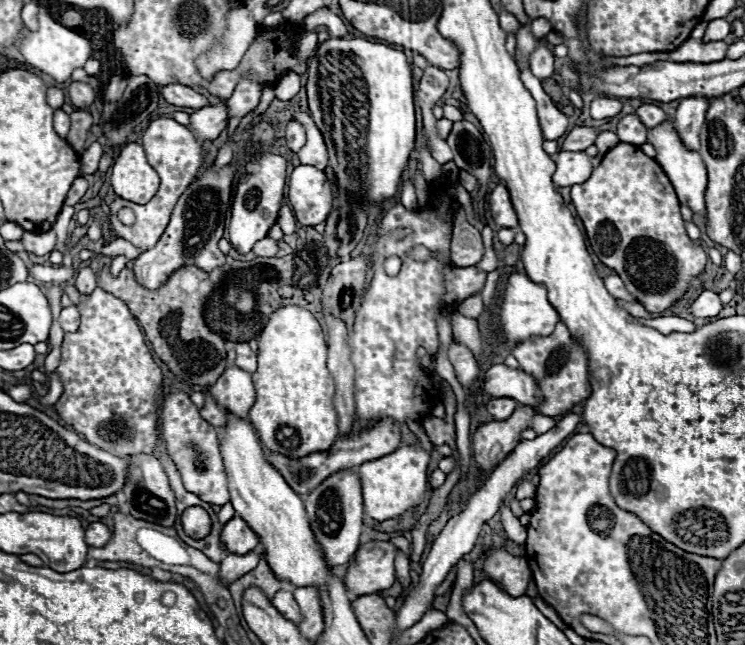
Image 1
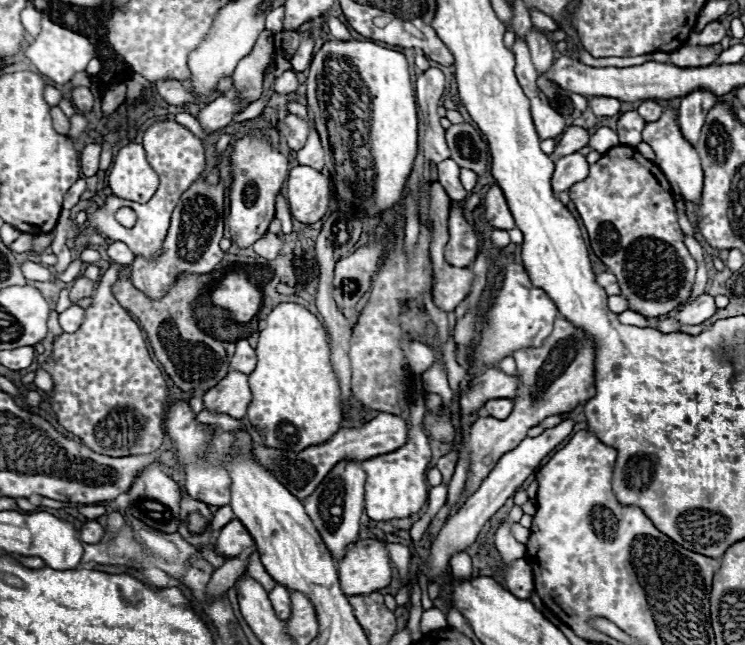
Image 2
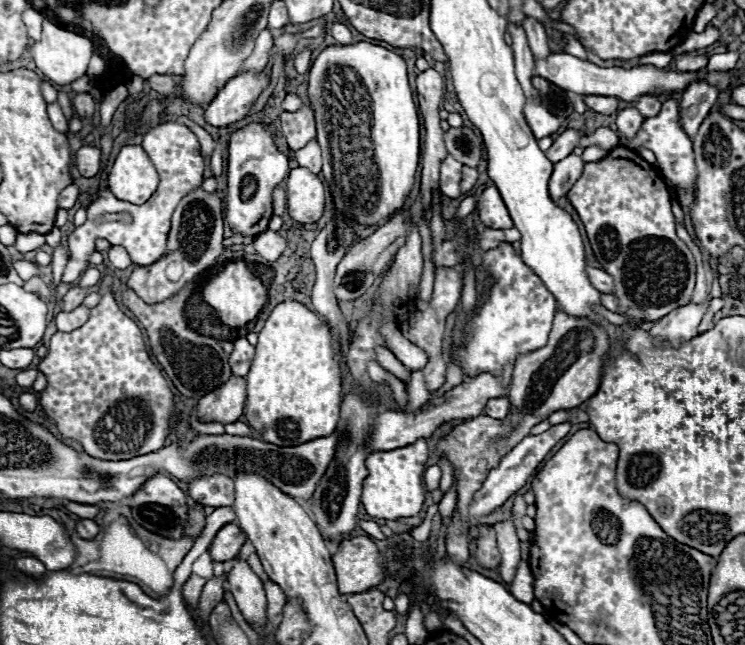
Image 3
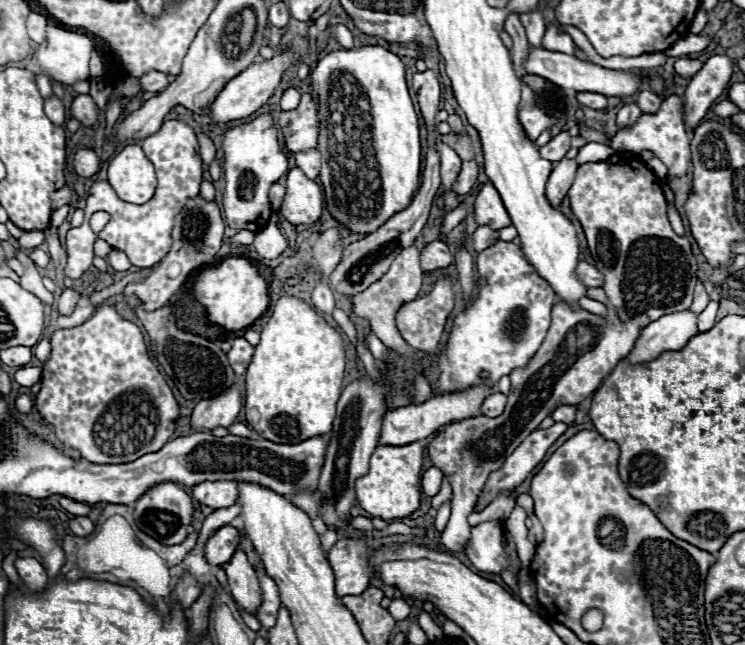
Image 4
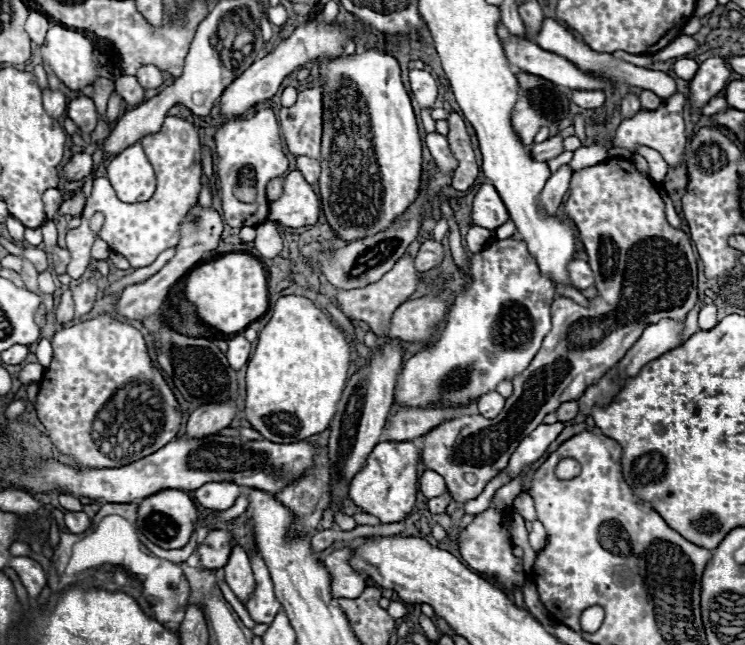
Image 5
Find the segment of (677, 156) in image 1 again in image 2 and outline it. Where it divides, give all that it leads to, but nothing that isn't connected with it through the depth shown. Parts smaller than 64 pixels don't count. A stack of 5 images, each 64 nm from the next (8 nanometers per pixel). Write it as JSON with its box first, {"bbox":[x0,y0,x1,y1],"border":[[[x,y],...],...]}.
{"bbox":[642,110,702,204],"border":[[[664,110],[662,116],[654,122],[654,124],[646,124],[646,128],[642,130],[642,142],[650,144],[652,150],[656,152],[656,164],[658,168],[664,172],[664,176],[668,178],[672,190],[676,196],[690,200],[694,204],[700,202],[700,194],[702,194],[702,166],[700,166],[700,158],[694,150],[694,146],[682,136],[678,122],[676,122],[676,110]]]}

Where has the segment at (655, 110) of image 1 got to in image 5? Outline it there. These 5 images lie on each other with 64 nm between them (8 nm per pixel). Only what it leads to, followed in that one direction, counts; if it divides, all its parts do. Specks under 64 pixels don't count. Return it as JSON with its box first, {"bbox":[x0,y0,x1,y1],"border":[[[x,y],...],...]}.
{"bbox":[640,90,662,110],"border":[[[642,90],[640,102],[642,102],[642,108],[646,108],[646,110],[656,110],[656,108],[662,104],[662,98],[658,98],[658,96],[656,96],[654,92],[650,92],[650,90]]]}

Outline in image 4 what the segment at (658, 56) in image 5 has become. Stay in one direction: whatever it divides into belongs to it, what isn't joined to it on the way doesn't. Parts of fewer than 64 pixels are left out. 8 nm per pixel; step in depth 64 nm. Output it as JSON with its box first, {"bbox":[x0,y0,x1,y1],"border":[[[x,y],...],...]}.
{"bbox":[664,34,710,56],"border":[[[690,34],[678,42],[674,42],[664,54],[666,56],[686,56],[686,54],[694,54],[694,52],[700,52],[708,46],[710,38],[708,36],[698,36],[698,34]]]}

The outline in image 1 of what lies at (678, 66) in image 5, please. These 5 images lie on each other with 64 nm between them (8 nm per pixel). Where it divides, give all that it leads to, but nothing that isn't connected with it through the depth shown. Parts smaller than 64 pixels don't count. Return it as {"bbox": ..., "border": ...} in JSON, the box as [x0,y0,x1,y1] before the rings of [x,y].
{"bbox":[670,38,728,64],"border":[[[688,38],[674,52],[670,52],[670,60],[678,60],[678,62],[694,60],[698,64],[710,64],[714,60],[722,60],[726,54],[726,48],[728,48],[728,44],[724,44],[722,40],[704,44],[700,40]]]}

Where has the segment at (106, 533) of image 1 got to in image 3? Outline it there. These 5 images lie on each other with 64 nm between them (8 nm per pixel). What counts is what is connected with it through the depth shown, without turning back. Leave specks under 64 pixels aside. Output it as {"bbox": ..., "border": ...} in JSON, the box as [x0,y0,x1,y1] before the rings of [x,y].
{"bbox":[76,518,100,540],"border":[[[84,518],[84,520],[80,520],[80,522],[76,524],[76,532],[78,532],[80,538],[84,538],[84,540],[92,540],[92,538],[100,532],[100,526],[98,526],[94,520]]]}

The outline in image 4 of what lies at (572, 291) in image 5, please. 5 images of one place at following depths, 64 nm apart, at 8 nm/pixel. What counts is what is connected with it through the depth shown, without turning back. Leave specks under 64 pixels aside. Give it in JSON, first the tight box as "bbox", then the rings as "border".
{"bbox":[578,298,606,316],"border":[[[580,298],[580,300],[578,300],[578,304],[580,304],[584,310],[592,312],[592,314],[606,316],[606,308],[604,308],[600,302],[596,302],[596,300],[590,300],[590,298]]]}

